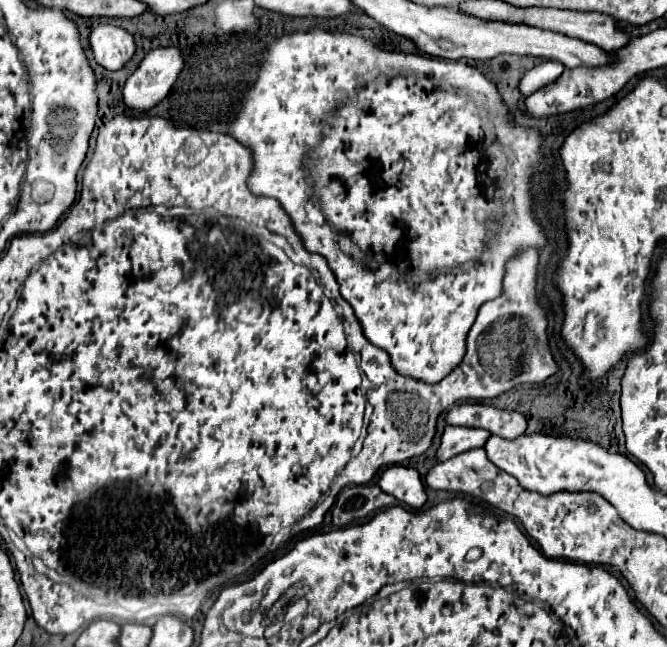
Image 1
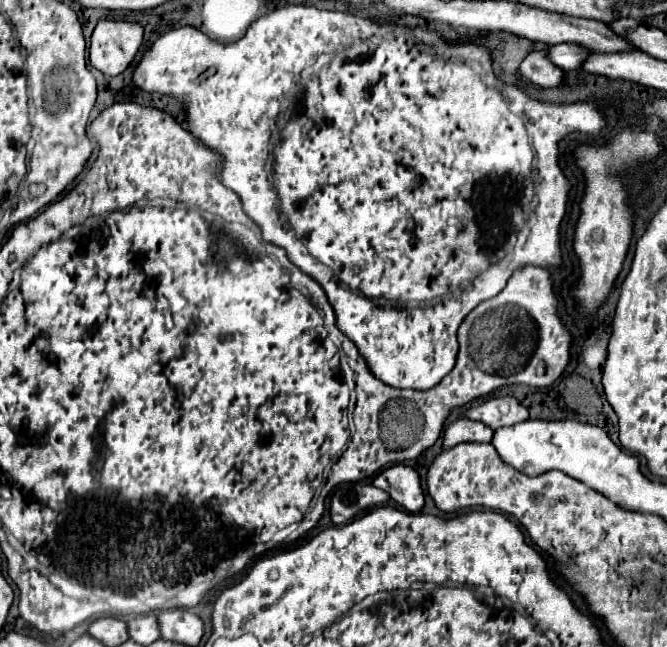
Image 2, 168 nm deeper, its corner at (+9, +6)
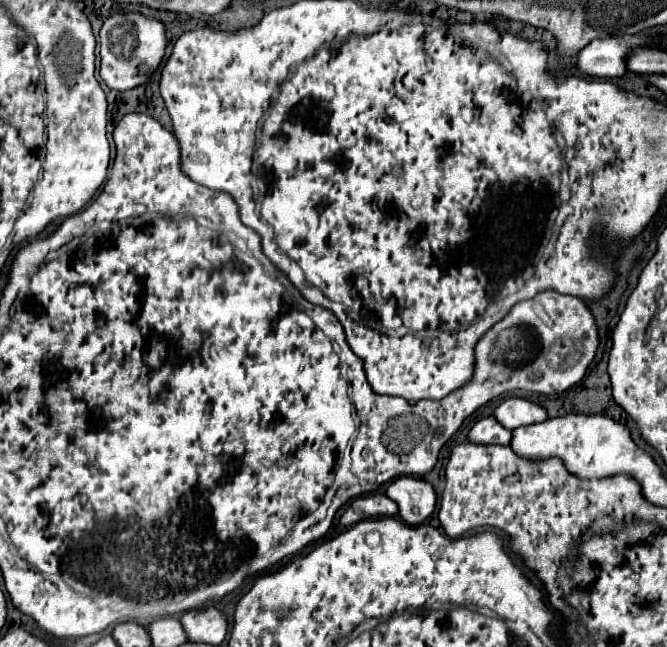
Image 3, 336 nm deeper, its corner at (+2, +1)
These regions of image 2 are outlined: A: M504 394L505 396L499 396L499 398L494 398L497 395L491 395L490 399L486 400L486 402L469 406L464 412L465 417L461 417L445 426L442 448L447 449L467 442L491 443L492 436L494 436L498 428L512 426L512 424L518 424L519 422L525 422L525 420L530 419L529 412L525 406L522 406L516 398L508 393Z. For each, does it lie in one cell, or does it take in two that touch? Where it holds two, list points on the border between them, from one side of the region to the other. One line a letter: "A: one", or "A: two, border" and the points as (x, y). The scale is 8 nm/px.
A: two, border (465, 416), (482, 421), (494, 431)

